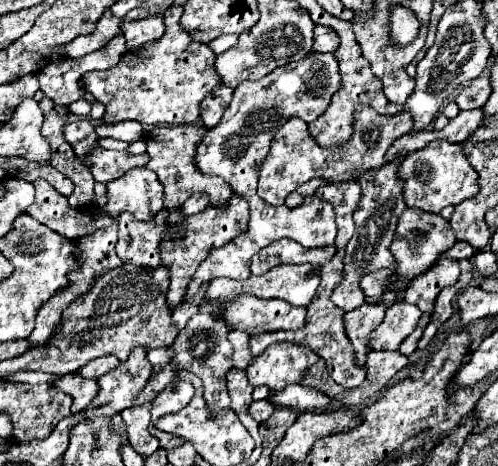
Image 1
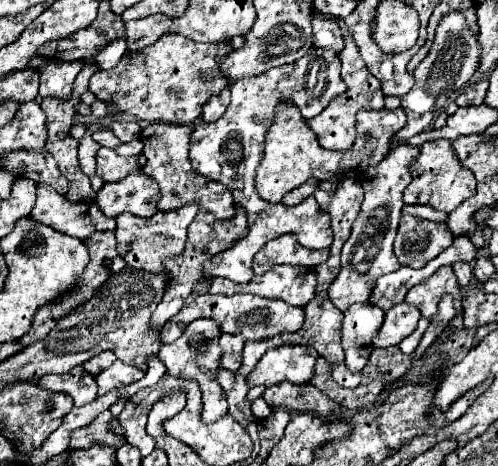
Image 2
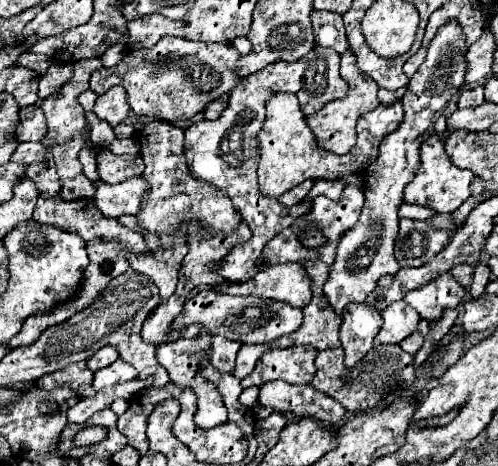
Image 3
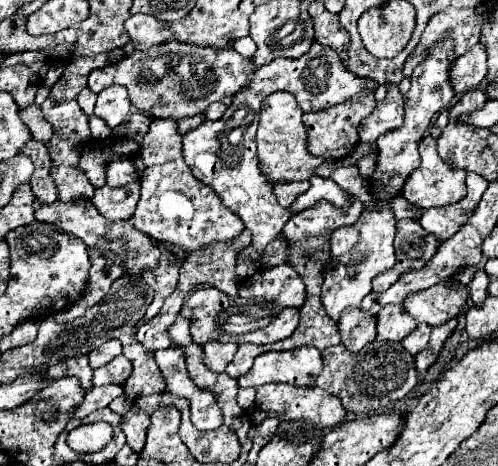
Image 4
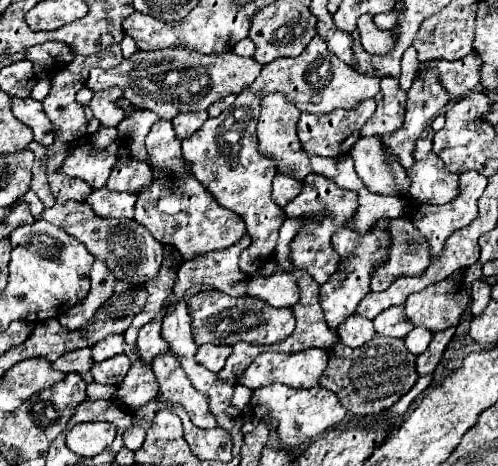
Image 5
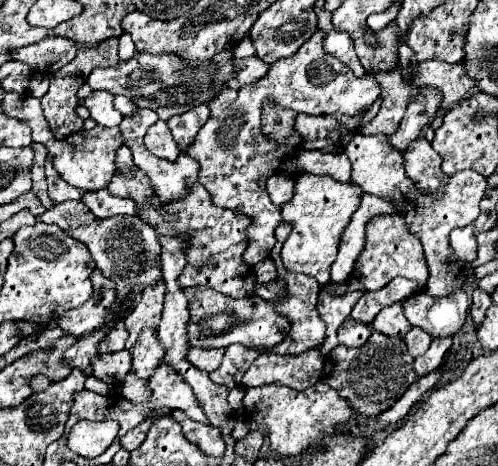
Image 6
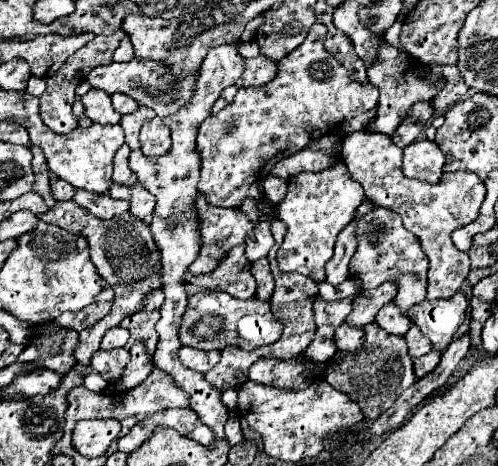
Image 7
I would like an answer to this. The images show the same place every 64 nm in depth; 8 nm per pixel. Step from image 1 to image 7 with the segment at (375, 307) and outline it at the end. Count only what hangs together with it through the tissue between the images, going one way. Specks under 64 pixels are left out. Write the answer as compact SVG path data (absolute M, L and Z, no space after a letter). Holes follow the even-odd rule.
M340 324L336 328L336 348L338 350L348 350L348 352L354 352L358 350L362 344L364 344L364 330L358 328L358 326L350 326L350 324Z

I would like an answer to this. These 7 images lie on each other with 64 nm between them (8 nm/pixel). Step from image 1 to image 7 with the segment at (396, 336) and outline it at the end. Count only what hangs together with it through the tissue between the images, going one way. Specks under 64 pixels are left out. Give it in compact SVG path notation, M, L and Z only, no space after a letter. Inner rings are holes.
M392 302L380 308L378 316L376 316L376 324L386 330L388 334L396 334L396 336L404 336L408 332L408 328L412 326L412 322L400 312L400 308Z

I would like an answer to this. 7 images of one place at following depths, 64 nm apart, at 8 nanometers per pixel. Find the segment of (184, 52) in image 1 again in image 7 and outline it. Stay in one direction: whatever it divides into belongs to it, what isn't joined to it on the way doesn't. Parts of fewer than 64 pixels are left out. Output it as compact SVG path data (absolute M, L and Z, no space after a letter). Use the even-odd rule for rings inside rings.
M256 56L246 60L246 68L236 80L236 86L264 86L268 80L272 80L272 76L276 76L276 64L272 64L272 60L264 60L264 56ZM132 60L126 64L108 64L108 66L96 66L90 74L88 74L88 84L92 88L104 90L106 94L128 94L130 98L134 98L140 106L152 108L160 118L170 116L174 112L178 112L180 108L184 108L184 104L188 104L188 100L194 96L196 90L196 78L198 78L200 70L184 76L184 78L172 78L168 76L168 66L164 62L156 62L156 60Z

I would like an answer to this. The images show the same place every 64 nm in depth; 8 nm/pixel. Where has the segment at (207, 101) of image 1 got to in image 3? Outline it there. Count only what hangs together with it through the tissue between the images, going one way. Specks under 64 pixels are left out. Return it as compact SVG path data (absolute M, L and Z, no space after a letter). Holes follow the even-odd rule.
M226 94L226 96L220 96L220 98L214 100L214 102L210 102L210 104L206 106L206 110L204 110L204 118L206 118L206 120L216 120L216 118L220 118L220 114L224 112L226 106L228 106L228 94Z

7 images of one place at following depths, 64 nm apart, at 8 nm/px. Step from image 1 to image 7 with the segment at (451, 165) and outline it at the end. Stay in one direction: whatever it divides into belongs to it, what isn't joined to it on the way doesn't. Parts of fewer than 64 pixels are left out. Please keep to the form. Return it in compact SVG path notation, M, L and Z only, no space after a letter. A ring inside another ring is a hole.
M416 140L404 148L402 170L408 178L438 184L442 178L442 166L444 166L444 154L430 140Z

